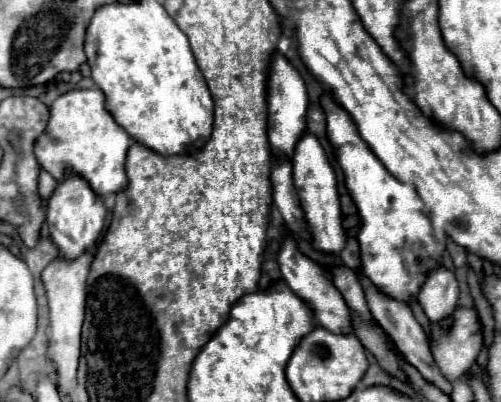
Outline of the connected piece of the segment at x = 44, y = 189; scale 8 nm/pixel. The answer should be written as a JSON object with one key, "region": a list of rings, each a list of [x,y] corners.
{"region":[[[40,169],[38,177],[38,192],[42,199],[48,199],[55,187],[57,181],[44,169]]]}

